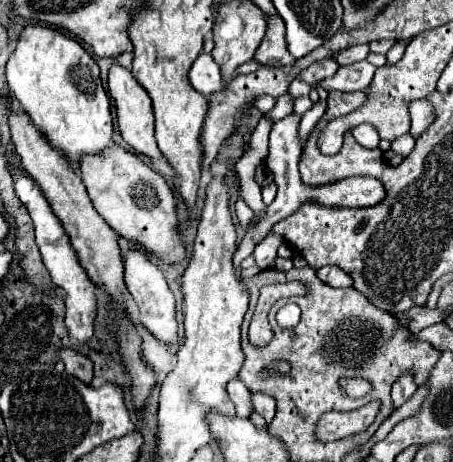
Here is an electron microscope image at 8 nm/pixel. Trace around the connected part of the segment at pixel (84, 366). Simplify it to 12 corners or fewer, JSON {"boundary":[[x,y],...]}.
{"boundary":[[60,348],[58,356],[66,372],[90,384],[92,362],[72,348]]}

